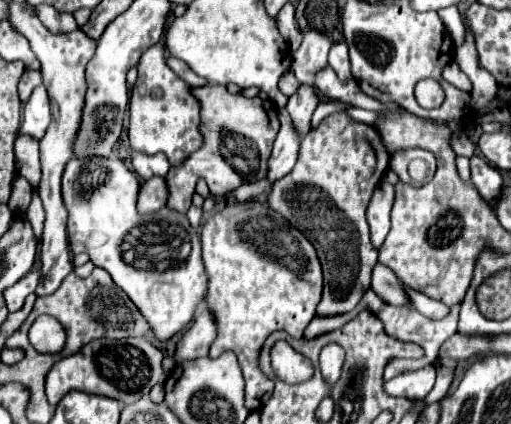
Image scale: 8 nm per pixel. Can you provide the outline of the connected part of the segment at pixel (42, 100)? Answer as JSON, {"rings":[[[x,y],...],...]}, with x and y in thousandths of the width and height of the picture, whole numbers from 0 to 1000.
{"rings":[[[74,200],[74,205],[63,215],[59,233],[47,243],[39,314],[63,318],[63,323],[70,323],[70,328],[82,328],[94,290],[98,290],[94,224],[90,224],[86,200]]]}

